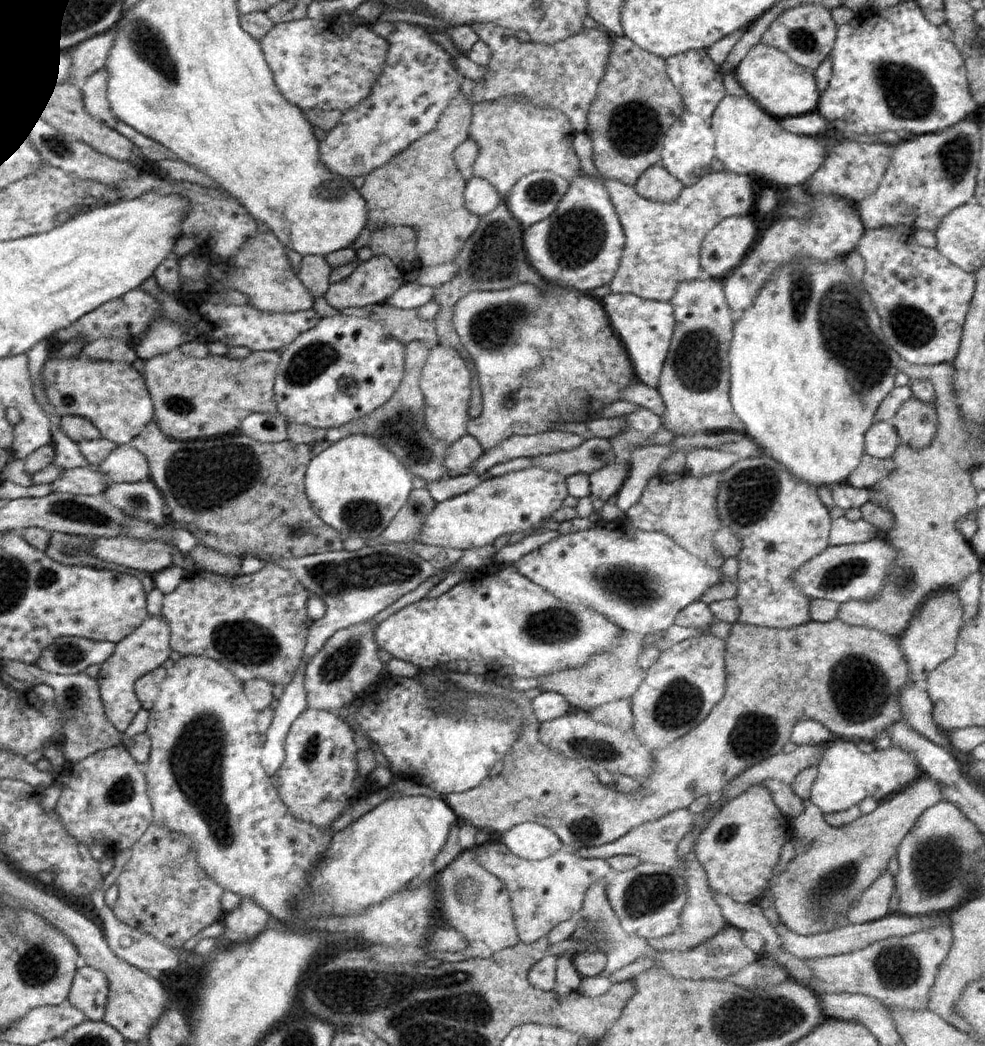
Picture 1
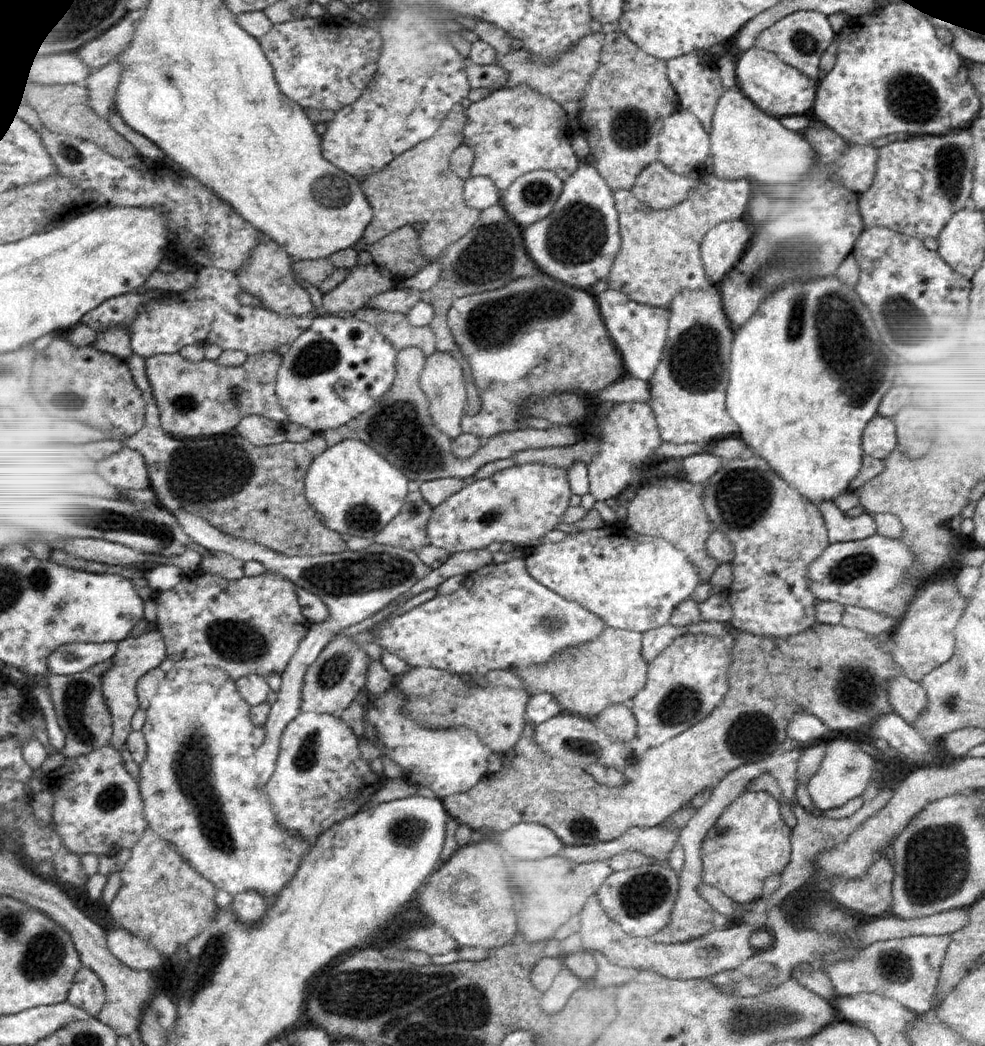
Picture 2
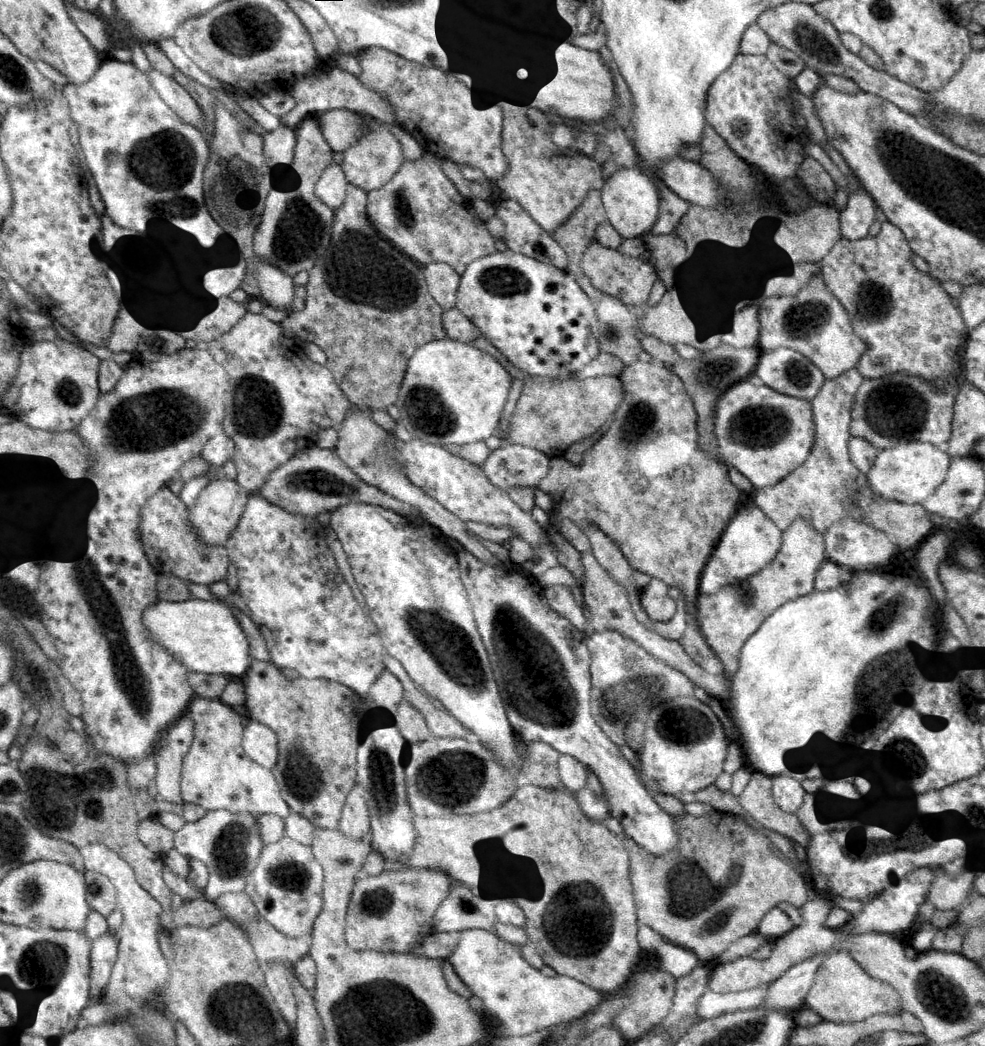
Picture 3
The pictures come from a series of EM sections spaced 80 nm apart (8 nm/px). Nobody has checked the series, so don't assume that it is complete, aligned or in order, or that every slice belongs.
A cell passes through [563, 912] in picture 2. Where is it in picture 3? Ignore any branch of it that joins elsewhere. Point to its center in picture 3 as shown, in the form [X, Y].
[217, 773]

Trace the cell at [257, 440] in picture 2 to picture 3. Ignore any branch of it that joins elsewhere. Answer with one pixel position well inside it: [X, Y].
[442, 279]

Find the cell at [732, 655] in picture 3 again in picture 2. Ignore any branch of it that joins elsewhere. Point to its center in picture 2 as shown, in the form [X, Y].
[688, 382]

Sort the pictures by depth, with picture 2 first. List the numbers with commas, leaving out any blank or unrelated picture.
2, 1, 3

